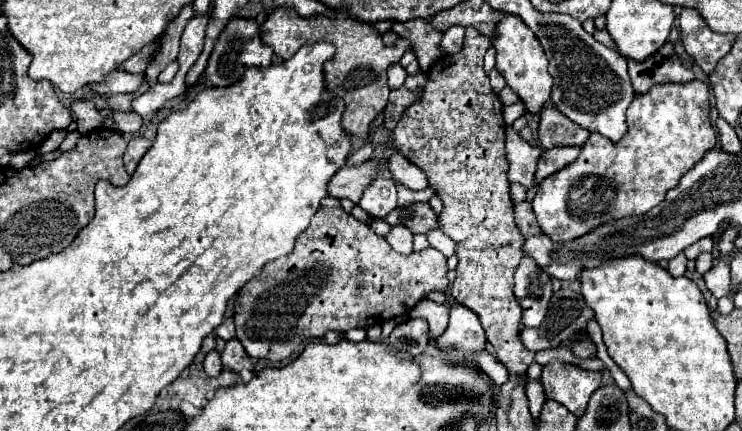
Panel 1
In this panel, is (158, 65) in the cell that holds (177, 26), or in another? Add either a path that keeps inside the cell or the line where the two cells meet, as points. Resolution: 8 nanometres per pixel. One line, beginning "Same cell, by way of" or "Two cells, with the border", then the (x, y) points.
Same cell, by way of (168, 46)

